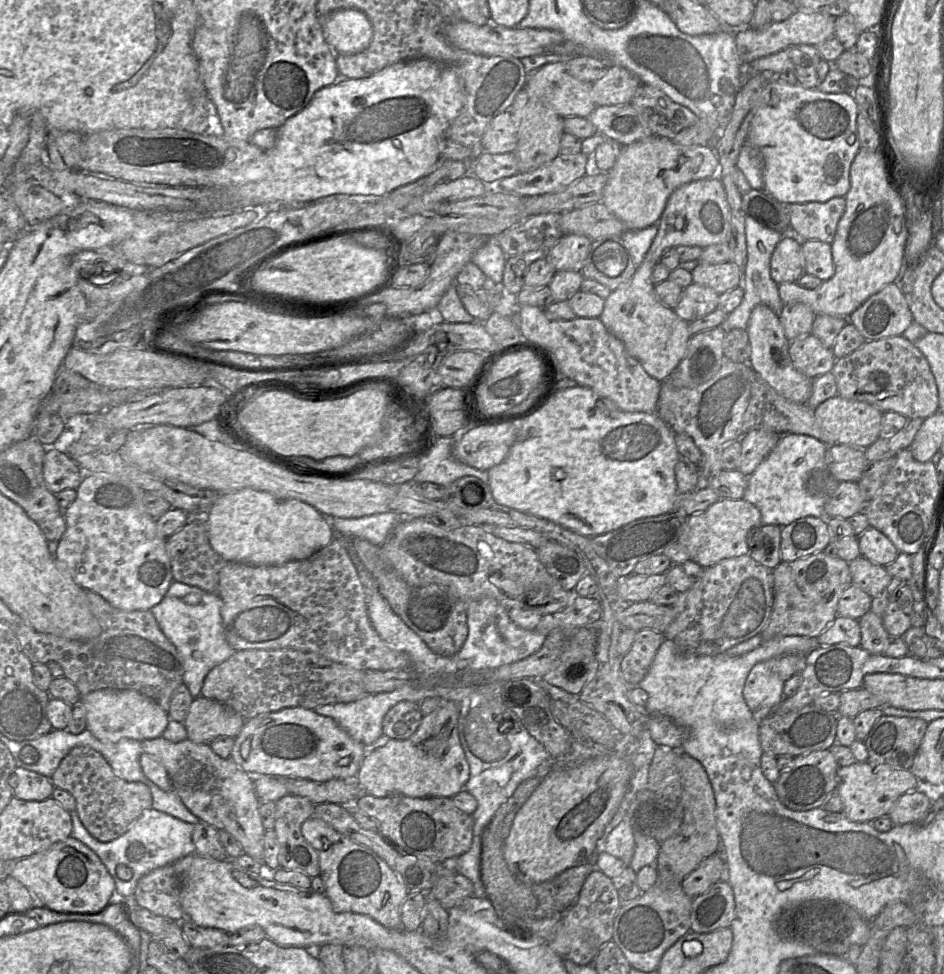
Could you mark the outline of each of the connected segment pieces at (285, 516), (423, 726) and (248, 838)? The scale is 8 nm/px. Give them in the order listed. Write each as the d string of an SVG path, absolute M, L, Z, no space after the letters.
M244 488L221 493L206 515L211 547L226 562L276 566L310 557L337 535L323 515L297 499L278 500L272 494Z
M446 701L423 716L417 730L408 739L390 739L378 748L369 747L356 776L362 792L375 797L402 795L411 798L452 798L462 791L469 779L470 770L459 738L458 719L459 706L455 702Z
M161 736L141 741L141 748L143 754L152 756L165 767L173 790L192 814L201 822L230 833L241 846L243 853L263 863L265 829L259 815L260 802L254 790L252 775L241 770L230 758L223 759L216 755L209 744L197 744L188 739L173 743Z

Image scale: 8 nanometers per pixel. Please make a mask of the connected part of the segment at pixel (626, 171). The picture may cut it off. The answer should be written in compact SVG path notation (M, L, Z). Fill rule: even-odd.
M650 135L630 145L622 146L621 152L608 172L607 183L603 190L601 202L615 214L627 230L640 230L658 223L670 194L686 183L717 177L719 159L710 145L682 146L669 138Z

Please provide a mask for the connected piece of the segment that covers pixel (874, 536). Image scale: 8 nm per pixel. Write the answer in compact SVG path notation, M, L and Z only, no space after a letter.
M872 526L858 536L858 544L861 556L883 567L893 563L899 554L889 538Z

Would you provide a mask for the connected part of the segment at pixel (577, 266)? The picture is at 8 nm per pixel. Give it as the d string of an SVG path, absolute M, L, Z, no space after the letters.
M564 234L548 251L546 260L557 271L581 271L592 240L584 235Z

